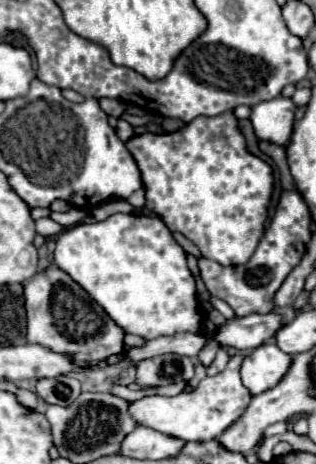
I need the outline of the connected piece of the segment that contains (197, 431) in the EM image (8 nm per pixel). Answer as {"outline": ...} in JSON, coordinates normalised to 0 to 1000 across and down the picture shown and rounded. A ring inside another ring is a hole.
{"outline":[[[731,767],[725,784],[706,802],[687,810],[655,810],[630,823],[630,832],[604,845],[573,845],[547,858],[522,853],[465,853],[440,866],[408,871],[408,892],[453,918],[472,918],[497,931],[516,931],[528,940],[573,944],[585,953],[655,953],[693,944],[706,927],[718,927],[788,875],[794,849],[788,841],[763,828],[756,793],[763,793],[769,767]]]}

